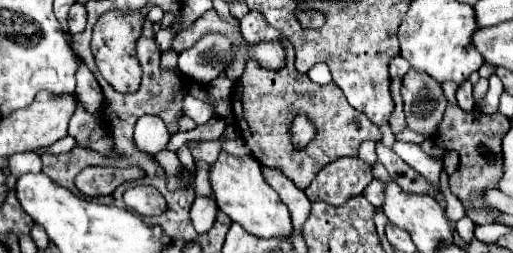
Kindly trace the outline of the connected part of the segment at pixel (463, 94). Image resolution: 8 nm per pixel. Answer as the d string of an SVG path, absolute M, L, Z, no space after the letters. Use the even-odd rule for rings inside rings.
M464 81L458 91L456 91L456 101L458 105L464 109L464 111L472 111L474 107L474 99L472 99L472 83L470 81Z

